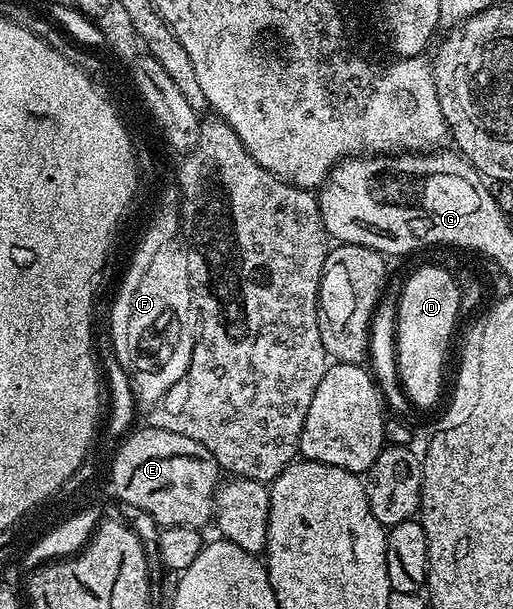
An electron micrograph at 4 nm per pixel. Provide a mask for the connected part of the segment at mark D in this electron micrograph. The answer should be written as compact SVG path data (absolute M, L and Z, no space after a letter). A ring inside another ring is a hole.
M421 266L409 279L404 279L397 303L397 366L401 387L410 403L417 406L433 406L441 398L445 386L445 357L449 354L449 341L457 318L462 317L461 288L456 277L452 278L441 266Z

